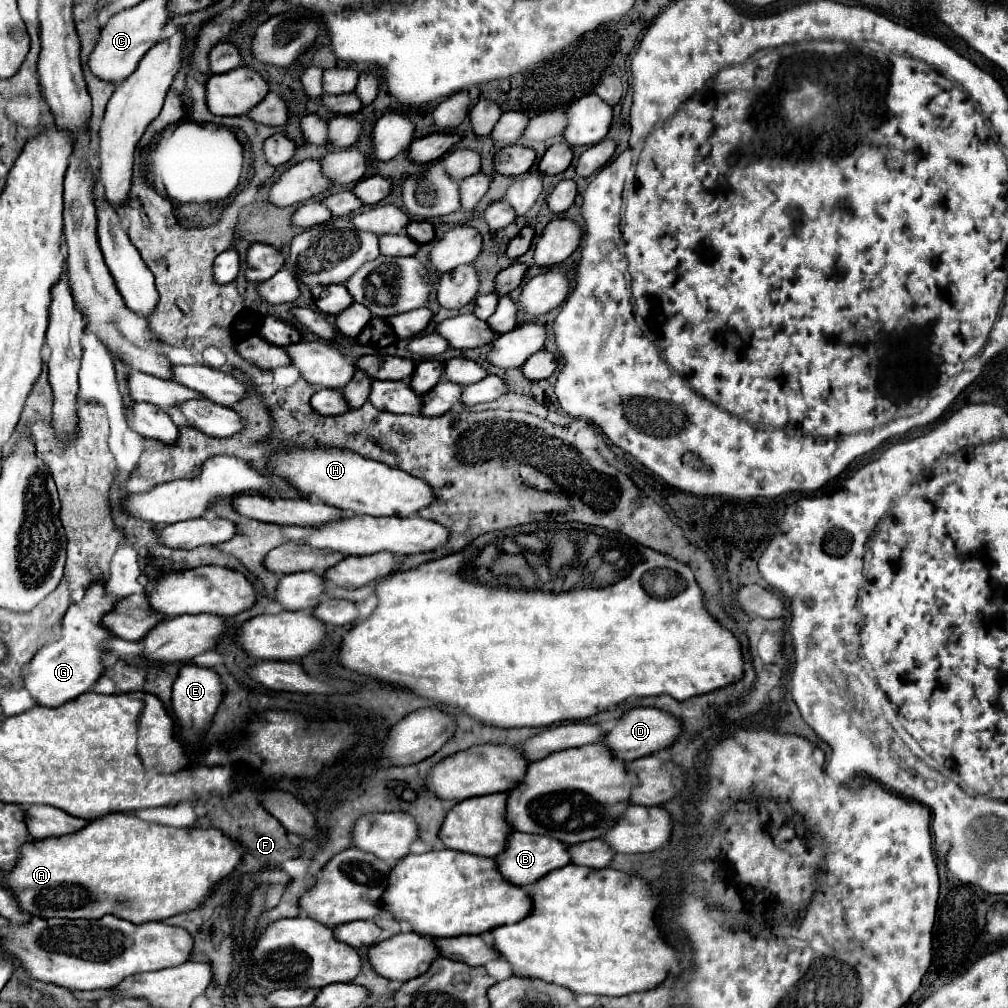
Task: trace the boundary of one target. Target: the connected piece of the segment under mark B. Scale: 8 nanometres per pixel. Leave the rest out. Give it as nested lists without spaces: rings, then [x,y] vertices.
[[[512,831],[508,841],[506,841],[506,849],[504,853],[500,853],[500,857],[496,857],[496,865],[500,869],[500,873],[518,887],[526,887],[532,885],[534,881],[538,881],[540,877],[548,875],[554,869],[560,869],[564,865],[570,863],[570,853],[568,853],[568,845],[552,839],[552,837],[536,837],[530,833],[520,831]]]

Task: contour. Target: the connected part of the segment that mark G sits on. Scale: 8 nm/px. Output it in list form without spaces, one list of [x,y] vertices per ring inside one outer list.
[[[92,583],[92,587],[86,591],[84,599],[70,605],[72,609],[66,611],[60,633],[62,637],[52,643],[42,647],[32,661],[28,663],[28,675],[24,677],[24,689],[30,691],[30,695],[36,699],[38,705],[42,707],[60,707],[66,701],[76,699],[78,695],[86,693],[96,679],[102,673],[100,657],[104,653],[104,641],[110,639],[112,635],[102,627],[102,617],[114,607],[116,599],[104,595],[104,585],[102,583]]]

